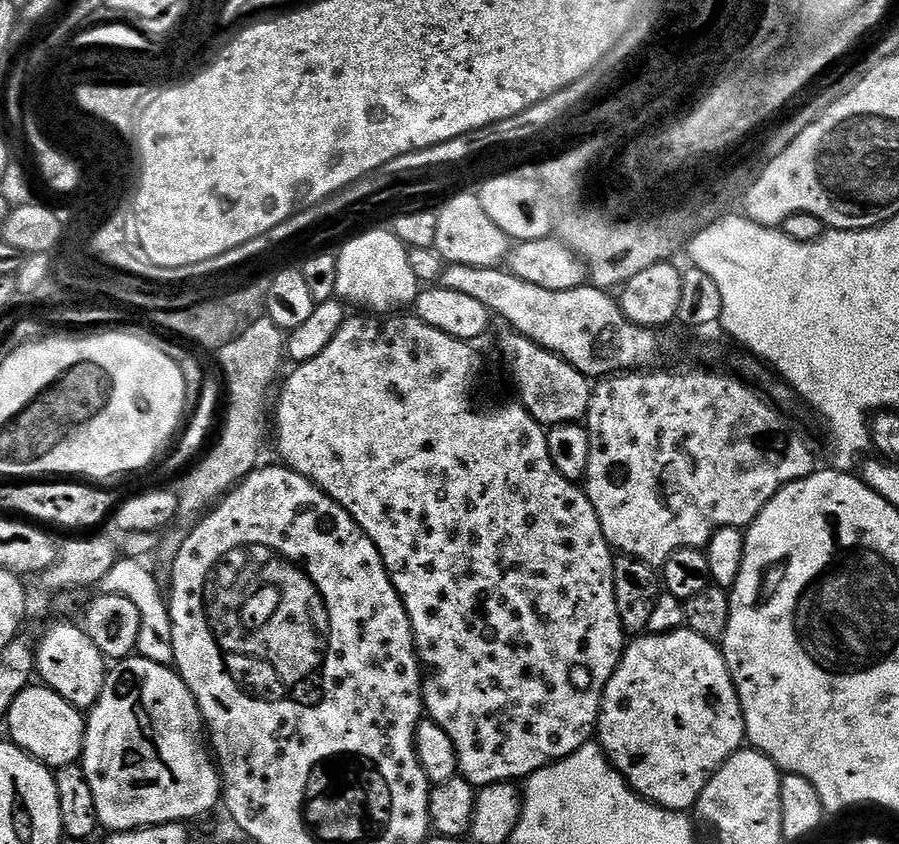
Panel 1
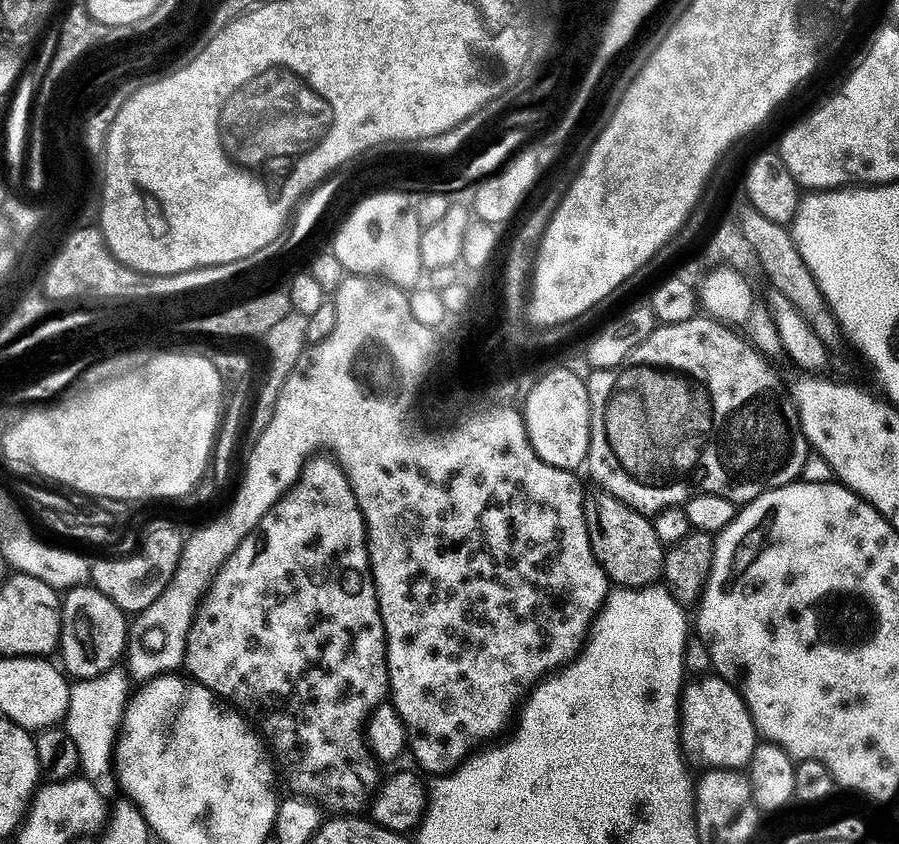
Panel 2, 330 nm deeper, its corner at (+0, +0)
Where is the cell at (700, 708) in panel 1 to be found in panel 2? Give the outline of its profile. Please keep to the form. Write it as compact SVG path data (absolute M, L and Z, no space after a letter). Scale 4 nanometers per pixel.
M708 680L693 692L691 689L692 724L704 735L704 756L712 768L744 770L751 765L758 747L756 719L748 709L748 701L744 699L741 689L724 680Z

